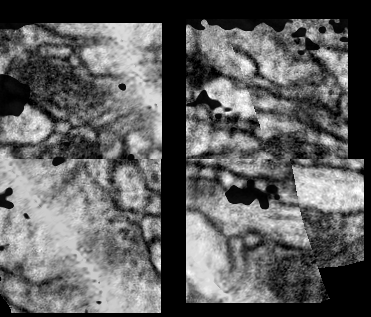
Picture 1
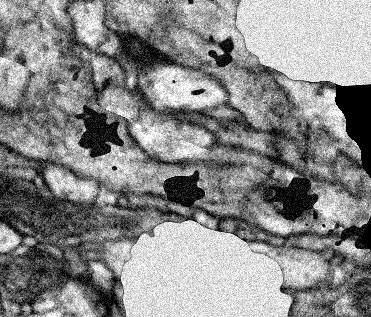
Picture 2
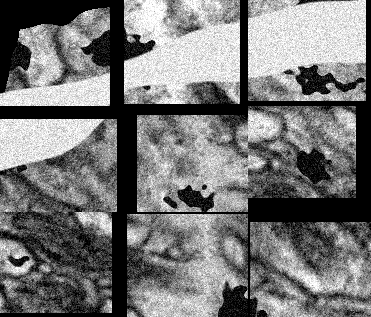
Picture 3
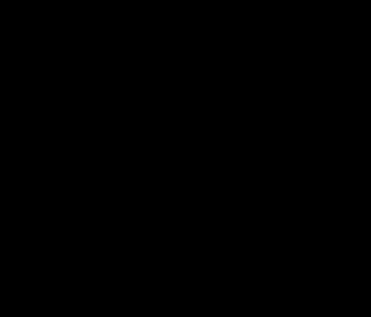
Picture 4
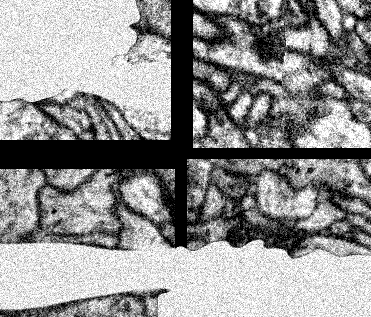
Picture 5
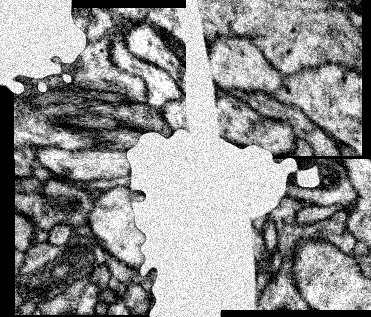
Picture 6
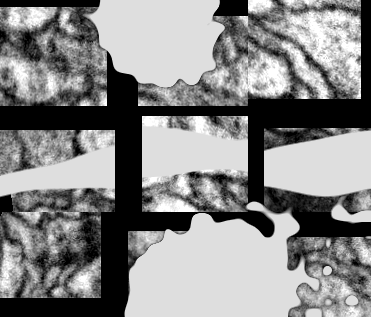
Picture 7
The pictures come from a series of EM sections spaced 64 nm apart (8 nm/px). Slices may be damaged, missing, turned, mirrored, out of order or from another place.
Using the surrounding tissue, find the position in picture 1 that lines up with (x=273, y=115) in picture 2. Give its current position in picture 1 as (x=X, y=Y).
(x=304, y=83)

